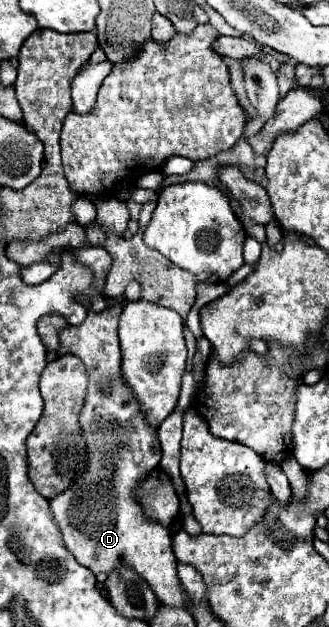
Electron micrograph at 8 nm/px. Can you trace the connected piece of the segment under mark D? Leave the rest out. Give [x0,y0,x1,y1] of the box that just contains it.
[50,302,186,608]

